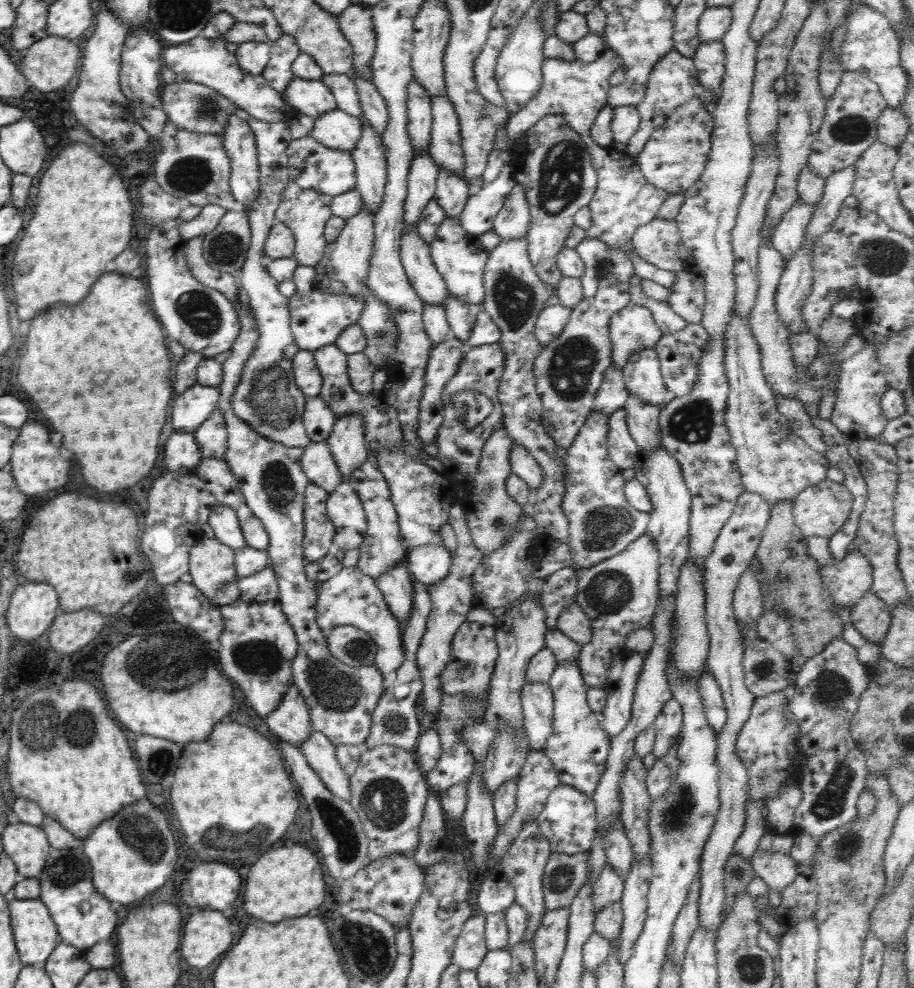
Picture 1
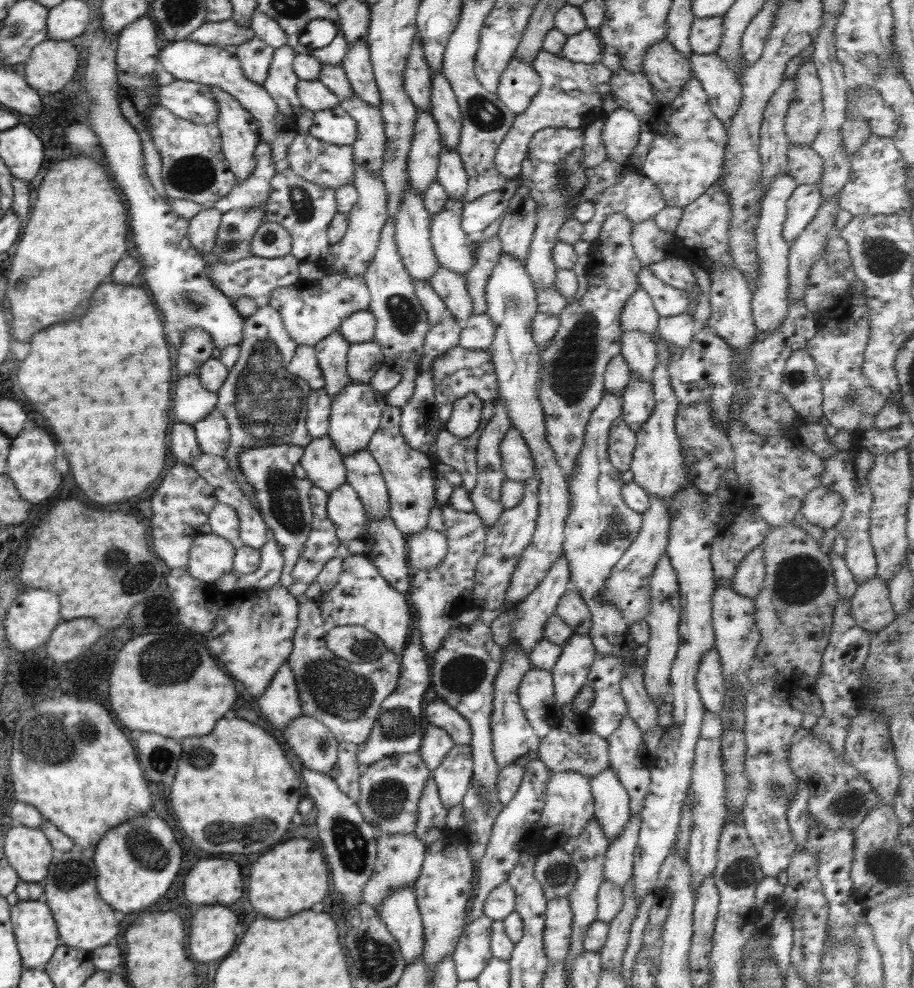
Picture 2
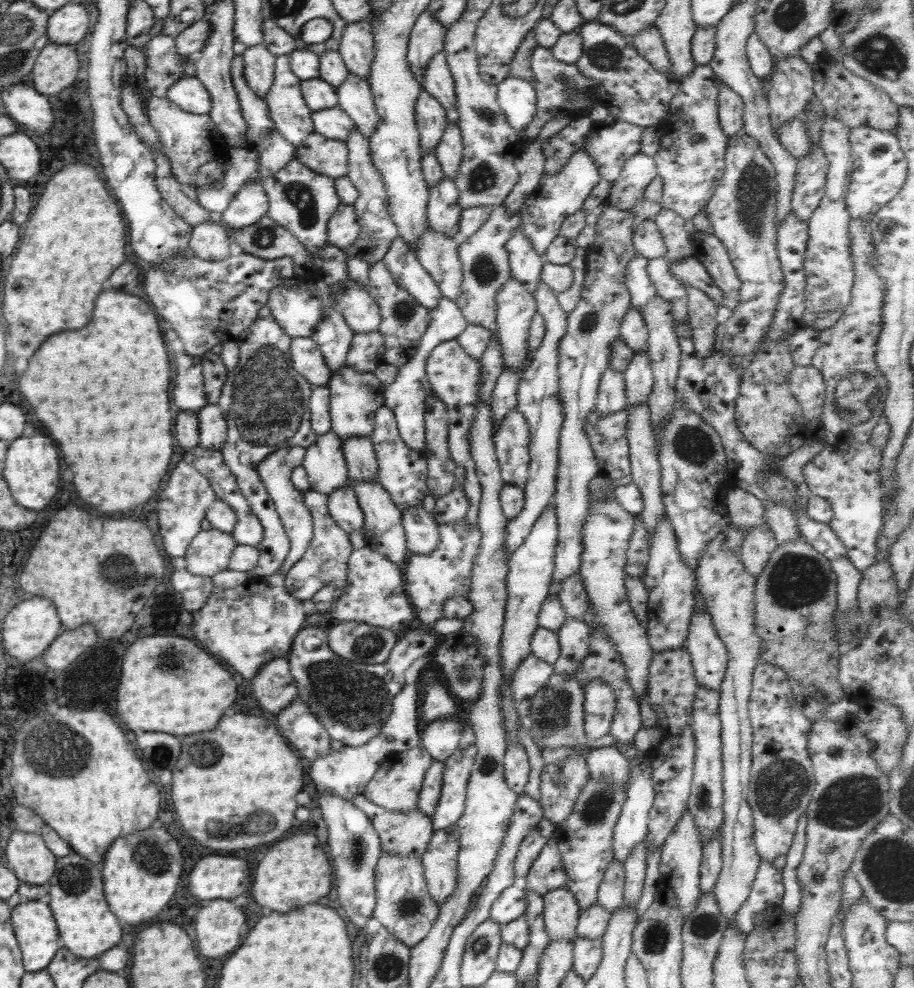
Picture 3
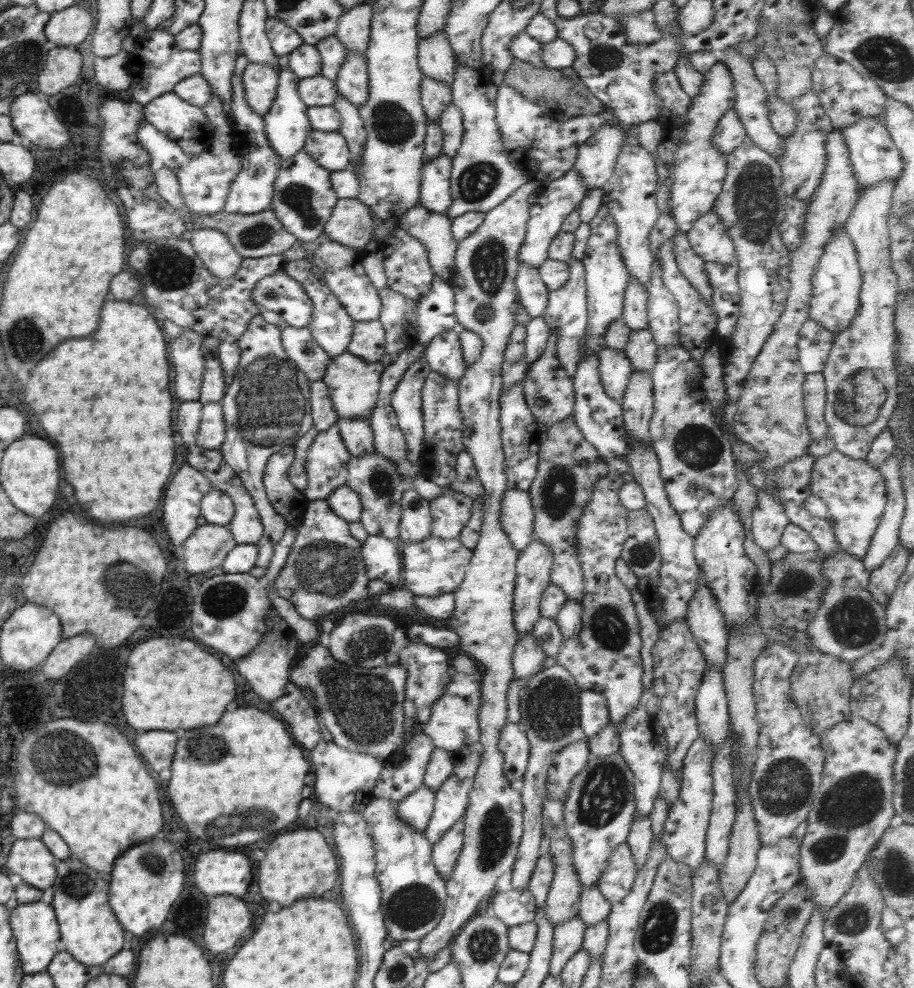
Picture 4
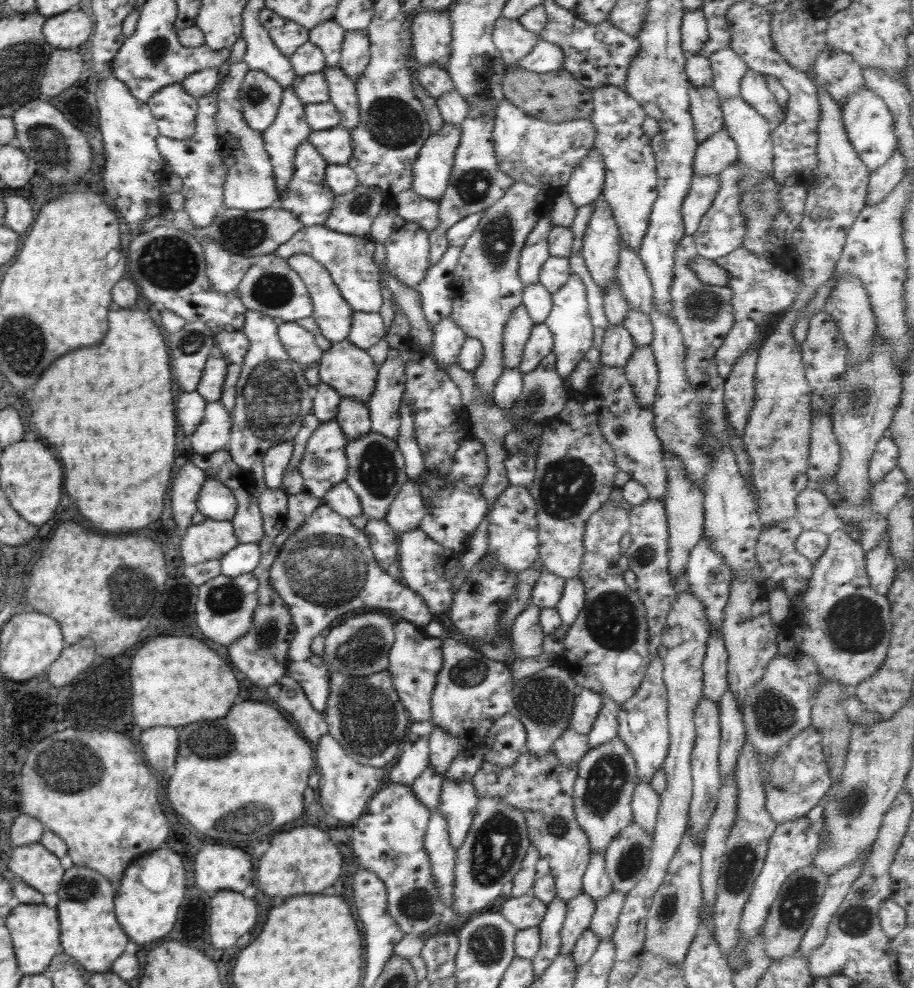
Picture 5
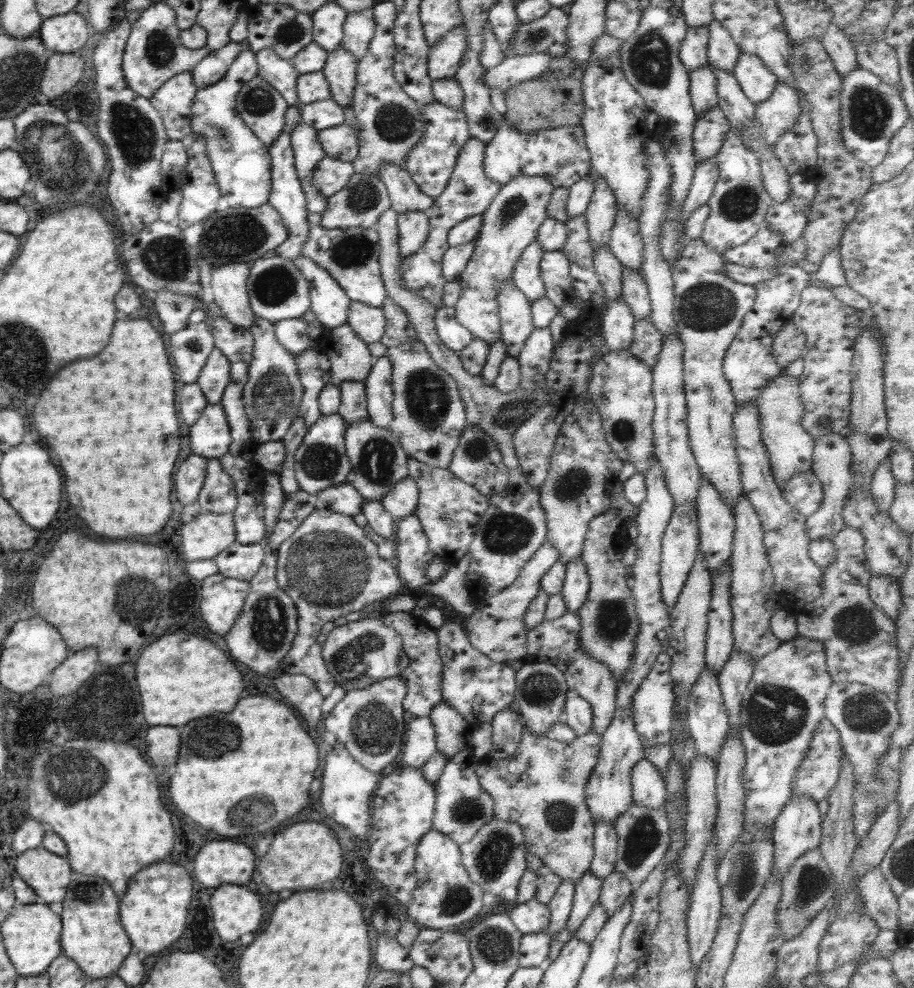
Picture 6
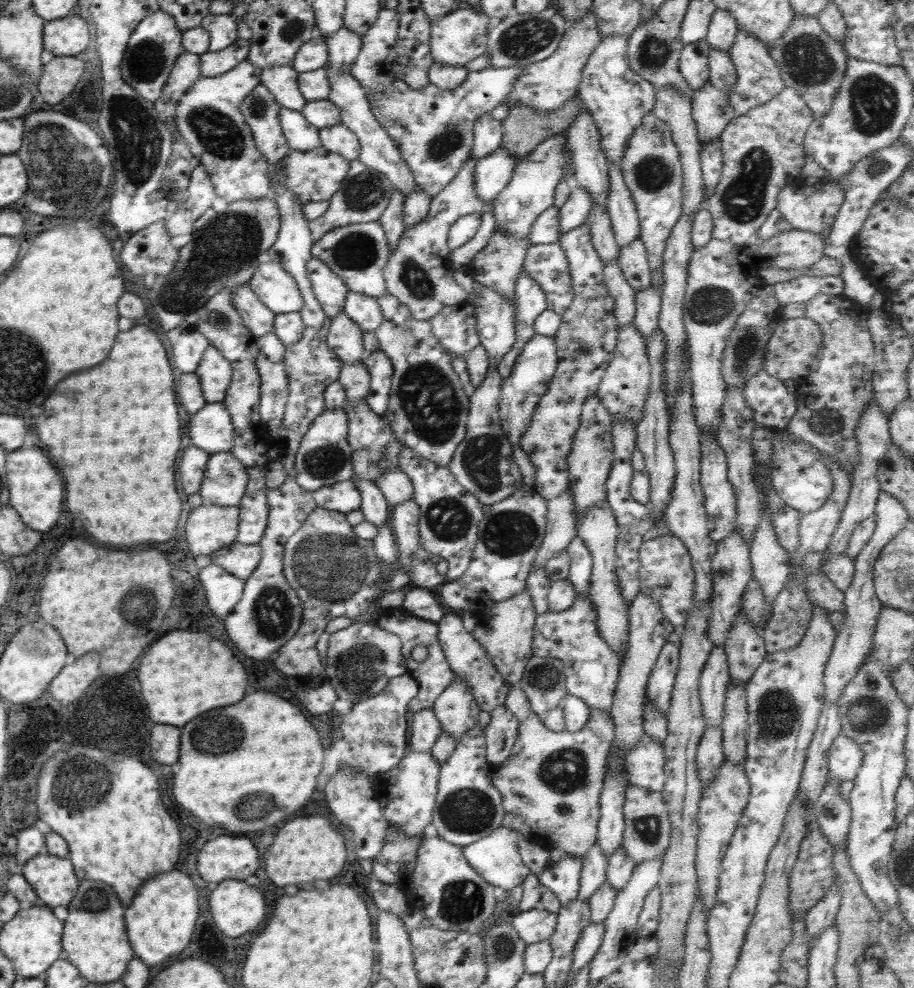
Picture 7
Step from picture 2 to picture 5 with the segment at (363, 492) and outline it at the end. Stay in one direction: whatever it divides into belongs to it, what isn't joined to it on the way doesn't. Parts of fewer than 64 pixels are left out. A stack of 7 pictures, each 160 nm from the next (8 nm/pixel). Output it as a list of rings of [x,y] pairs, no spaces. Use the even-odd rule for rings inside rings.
[[[342,397],[334,419],[350,439],[365,436],[371,431],[368,407],[355,398]]]

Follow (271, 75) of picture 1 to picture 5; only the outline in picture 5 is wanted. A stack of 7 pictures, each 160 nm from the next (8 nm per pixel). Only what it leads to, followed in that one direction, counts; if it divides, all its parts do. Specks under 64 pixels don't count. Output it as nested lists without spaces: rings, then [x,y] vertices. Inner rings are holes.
[[[293,87],[283,89],[281,99],[282,102],[280,108],[278,108],[276,119],[273,123],[270,123],[270,126],[264,132],[261,132],[264,148],[271,158],[280,197],[285,193],[286,187],[294,174],[296,149],[303,140],[310,136],[312,131],[306,121],[305,105],[302,103],[302,100],[299,100],[296,96]]]

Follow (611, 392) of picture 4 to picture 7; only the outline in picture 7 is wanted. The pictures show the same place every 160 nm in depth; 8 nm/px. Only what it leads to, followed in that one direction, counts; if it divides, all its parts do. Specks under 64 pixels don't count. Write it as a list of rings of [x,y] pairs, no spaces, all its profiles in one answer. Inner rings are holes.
[[[617,260],[604,264],[603,275],[608,294],[614,299],[613,315],[616,317],[617,326],[630,324],[635,317],[637,292],[626,282]]]

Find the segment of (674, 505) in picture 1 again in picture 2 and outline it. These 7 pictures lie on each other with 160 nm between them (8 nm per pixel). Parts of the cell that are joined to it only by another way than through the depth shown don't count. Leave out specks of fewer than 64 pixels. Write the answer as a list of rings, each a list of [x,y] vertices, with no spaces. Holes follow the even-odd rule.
[[[658,328],[653,332],[652,338],[657,342],[657,365],[653,372],[652,388],[655,398],[655,407],[650,418],[642,425],[636,433],[637,446],[633,454],[632,464],[629,472],[632,472],[633,482],[638,484],[648,495],[662,499],[668,510],[674,505],[674,495],[688,485],[684,464],[682,464],[682,452],[678,435],[675,431],[675,418],[678,410],[679,400],[670,384],[669,353],[667,344],[660,335]]]

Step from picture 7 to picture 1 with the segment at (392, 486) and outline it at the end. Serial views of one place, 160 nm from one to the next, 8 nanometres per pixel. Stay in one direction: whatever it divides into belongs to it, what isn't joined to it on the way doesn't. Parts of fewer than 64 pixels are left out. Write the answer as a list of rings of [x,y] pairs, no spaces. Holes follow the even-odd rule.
[[[442,544],[412,547],[407,551],[405,564],[415,581],[426,587],[438,585],[448,576],[450,551]]]

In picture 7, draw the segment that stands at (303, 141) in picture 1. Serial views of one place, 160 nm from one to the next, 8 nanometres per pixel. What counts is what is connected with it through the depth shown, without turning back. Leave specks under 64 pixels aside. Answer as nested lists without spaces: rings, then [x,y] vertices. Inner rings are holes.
[[[342,123],[319,129],[319,139],[326,150],[339,154],[346,160],[359,158],[361,146],[358,137]]]

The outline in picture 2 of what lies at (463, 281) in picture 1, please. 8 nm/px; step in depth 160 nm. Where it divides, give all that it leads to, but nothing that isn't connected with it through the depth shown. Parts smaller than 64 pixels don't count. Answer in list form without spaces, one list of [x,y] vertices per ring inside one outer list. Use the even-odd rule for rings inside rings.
[[[448,198],[445,207],[432,216],[431,244],[439,266],[460,276],[474,264],[478,239],[468,236],[461,227],[463,201]]]

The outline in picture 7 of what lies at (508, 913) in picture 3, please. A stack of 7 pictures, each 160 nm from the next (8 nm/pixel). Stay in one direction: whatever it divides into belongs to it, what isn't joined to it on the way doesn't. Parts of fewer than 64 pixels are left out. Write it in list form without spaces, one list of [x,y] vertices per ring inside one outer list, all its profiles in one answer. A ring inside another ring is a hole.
[[[534,907],[527,911],[520,911],[511,924],[524,943],[536,944],[549,940],[554,934],[557,926],[557,913]]]

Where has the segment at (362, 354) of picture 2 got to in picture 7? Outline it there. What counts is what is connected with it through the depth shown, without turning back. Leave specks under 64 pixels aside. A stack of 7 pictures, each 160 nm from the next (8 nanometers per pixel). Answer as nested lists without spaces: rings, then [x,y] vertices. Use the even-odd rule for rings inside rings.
[[[352,291],[346,295],[343,312],[356,322],[362,332],[375,332],[384,320],[377,299]]]

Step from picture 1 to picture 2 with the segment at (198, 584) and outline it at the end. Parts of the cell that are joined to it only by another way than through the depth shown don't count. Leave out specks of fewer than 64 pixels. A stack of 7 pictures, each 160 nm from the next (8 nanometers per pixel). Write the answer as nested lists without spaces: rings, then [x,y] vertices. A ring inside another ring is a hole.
[[[200,533],[192,541],[186,569],[198,581],[214,584],[224,574],[232,573],[235,546],[214,533]]]

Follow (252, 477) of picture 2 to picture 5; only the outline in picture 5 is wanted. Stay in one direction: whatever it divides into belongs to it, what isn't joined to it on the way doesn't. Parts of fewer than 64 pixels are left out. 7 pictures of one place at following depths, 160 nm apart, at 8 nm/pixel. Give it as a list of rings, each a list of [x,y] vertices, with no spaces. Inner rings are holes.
[[[286,441],[272,446],[264,454],[264,483],[270,489],[280,489],[284,472],[293,454],[293,442]]]

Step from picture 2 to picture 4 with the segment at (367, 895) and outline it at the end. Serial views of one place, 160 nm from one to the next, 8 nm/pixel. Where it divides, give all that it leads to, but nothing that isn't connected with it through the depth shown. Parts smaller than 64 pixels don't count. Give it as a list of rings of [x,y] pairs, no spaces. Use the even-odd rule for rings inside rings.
[[[423,784],[397,804],[397,816],[418,832],[424,832],[425,835],[433,813],[434,801],[435,792]]]

